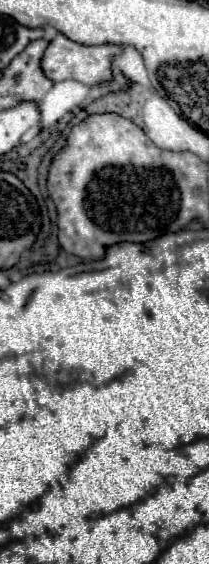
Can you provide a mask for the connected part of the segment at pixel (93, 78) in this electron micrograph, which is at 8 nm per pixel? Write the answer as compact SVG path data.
M58 33L50 41L50 47L46 49L46 55L42 59L42 69L46 71L46 77L54 79L56 83L66 81L66 79L76 79L88 87L96 87L96 85L102 85L112 79L112 57L120 55L120 53L122 53L122 47L116 47L116 45L88 47L88 45L70 41L66 35Z

